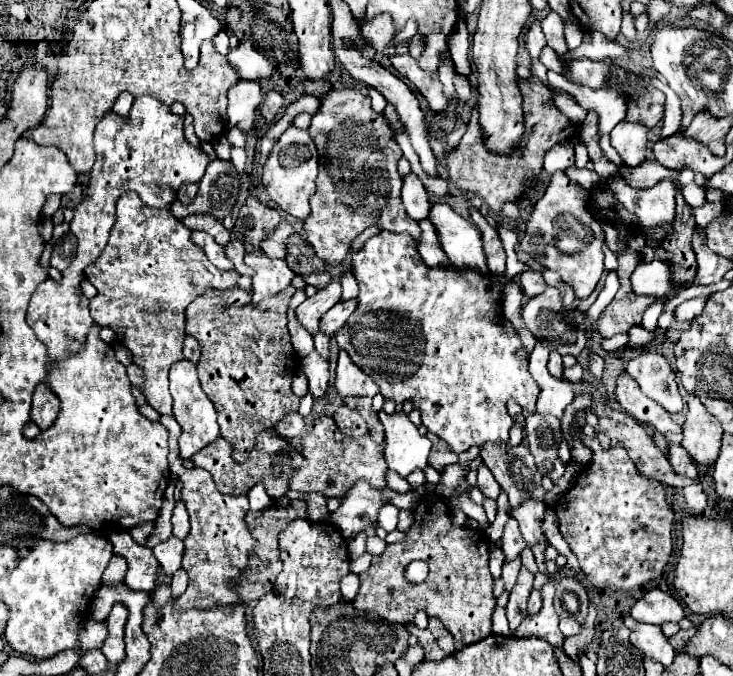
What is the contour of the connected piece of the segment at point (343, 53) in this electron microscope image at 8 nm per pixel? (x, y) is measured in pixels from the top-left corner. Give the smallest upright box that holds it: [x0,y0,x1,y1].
[334,41,436,177]

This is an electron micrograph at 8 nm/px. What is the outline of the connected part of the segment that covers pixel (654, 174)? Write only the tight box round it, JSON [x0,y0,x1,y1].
[622,159,678,189]

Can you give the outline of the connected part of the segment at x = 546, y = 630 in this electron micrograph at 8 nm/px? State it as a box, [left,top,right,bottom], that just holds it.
[516,579,564,649]

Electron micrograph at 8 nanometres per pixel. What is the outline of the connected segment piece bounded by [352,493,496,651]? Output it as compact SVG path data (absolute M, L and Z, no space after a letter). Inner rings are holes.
M436 493L432 495L422 495L416 509L414 509L414 523L410 525L410 529L406 531L404 541L400 543L392 543L386 545L384 553L378 557L372 557L370 569L366 573L360 575L360 589L358 595L354 597L352 605L360 611L376 611L380 613L386 621L392 623L412 623L416 611L426 611L432 617L438 617L444 627L452 633L454 637L454 647L456 651L482 641L484 637L488 637L492 633L492 611L496 607L496 599L492 595L492 575L488 569L488 553L490 553L490 541L486 539L484 533L480 533L478 529L470 529L468 525L464 527L454 527L448 515L448 505L442 497L438 497ZM420 559L428 563L428 577L422 583L410 583L404 577L404 571L408 567L410 561Z

